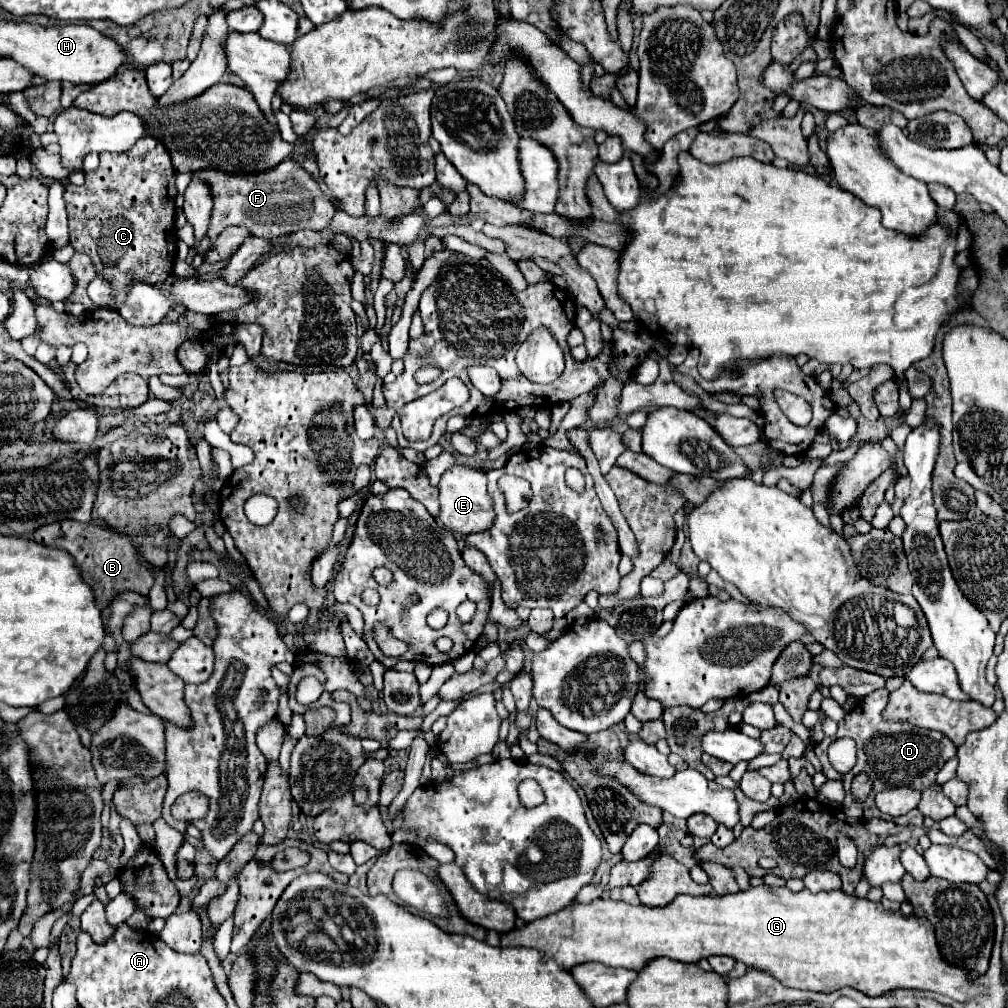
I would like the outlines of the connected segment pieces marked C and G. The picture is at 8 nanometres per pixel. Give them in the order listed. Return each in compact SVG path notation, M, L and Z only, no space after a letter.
M142 138L132 150L126 150L122 154L110 154L110 152L102 152L100 154L100 166L94 172L86 172L86 182L82 186L66 186L64 192L64 200L66 200L66 210L68 210L68 226L70 226L70 244L74 246L76 252L84 252L86 256L92 258L94 268L98 270L98 274L104 274L104 278L108 278L114 286L114 290L118 294L124 292L124 286L128 286L130 280L144 280L148 284L160 284L164 282L170 274L172 274L172 266L174 266L174 256L176 256L176 226L174 226L174 214L176 214L176 206L174 206L174 198L178 194L176 184L176 170L172 166L170 160L170 152L168 148L158 140L158 138Z
M758 886L758 888L750 888L746 892L736 892L736 894L728 894L728 896L686 896L684 894L684 896L676 896L670 904L660 906L660 908L648 908L644 904L632 906L632 904L626 904L626 902L614 902L610 898L596 898L590 904L572 902L570 906L558 910L556 914L532 920L528 924L524 924L522 928L514 928L514 930L510 930L510 932L500 936L500 946L528 946L528 948L536 948L536 950L544 952L548 958L556 960L556 964L560 968L564 968L564 970L570 970L572 966L584 964L584 962L600 962L600 964L606 964L606 966L612 966L612 968L628 968L628 970L636 970L638 972L644 966L644 962L648 962L648 960L652 960L656 956L666 956L666 958L672 958L672 960L678 960L678 962L700 962L700 960L710 958L714 954L724 954L724 956L730 956L730 958L734 958L738 962L744 962L746 966L770 972L780 982L784 982L784 986L800 988L800 990L834 992L838 988L850 986L850 988L856 988L856 990L860 990L860 992L864 992L868 996L880 996L882 992L894 990L894 988L920 988L920 990L932 990L932 992L950 996L950 998L954 998L958 1002L964 1002L966 998L972 998L972 994L980 994L980 988L974 986L974 982L968 980L968 972L966 970L960 970L956 966L948 966L940 958L940 952L938 952L938 946L936 946L936 938L934 938L934 930L932 930L930 922L926 922L924 918L916 918L916 916L904 916L902 912L884 910L880 902L870 902L868 898L848 896L842 890L812 894L806 888L800 890L800 892L792 892L788 888L778 888L778 886Z

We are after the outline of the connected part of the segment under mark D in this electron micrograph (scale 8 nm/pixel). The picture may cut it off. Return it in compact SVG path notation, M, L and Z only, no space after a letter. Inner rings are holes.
M880 688L880 690L874 690L872 694L868 694L852 712L848 712L846 720L842 720L838 726L838 734L834 738L826 738L822 744L818 744L814 748L818 760L822 762L822 772L830 778L830 780L836 780L836 778L842 778L844 780L844 790L846 790L846 798L842 802L842 812L846 816L856 816L860 818L860 810L862 810L862 816L864 818L872 818L872 816L878 816L878 818L884 818L884 814L876 808L874 804L874 794L882 792L882 790L892 790L892 788L900 788L900 786L910 786L910 788L916 788L916 790L926 790L930 784L934 784L934 778L936 778L936 772L950 760L956 756L956 746L952 740L948 740L944 734L940 732L934 732L934 730L926 730L926 728L916 728L916 726L910 726L910 724L902 724L902 722L886 722L880 712L884 710L886 706L886 700L888 700L888 690L886 688ZM842 736L848 736L856 742L858 746L858 762L856 766L846 774L846 776L840 776L832 764L828 762L828 744L842 738ZM866 770L868 776L874 780L874 790L872 794L866 798L864 804L858 804L852 800L852 794L850 794L850 782L854 778L854 774Z

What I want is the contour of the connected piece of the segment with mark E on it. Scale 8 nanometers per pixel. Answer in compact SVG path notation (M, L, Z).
M454 464L450 470L446 470L438 484L440 490L440 516L438 522L448 528L454 534L468 536L480 530L486 530L492 526L494 510L492 510L492 498L486 490L486 474L462 464Z

